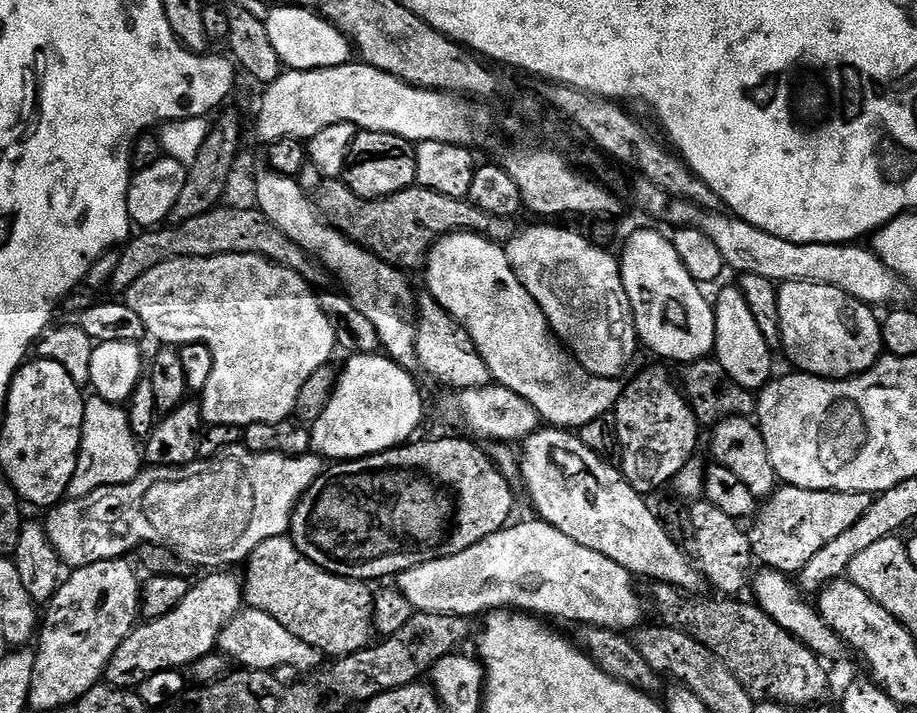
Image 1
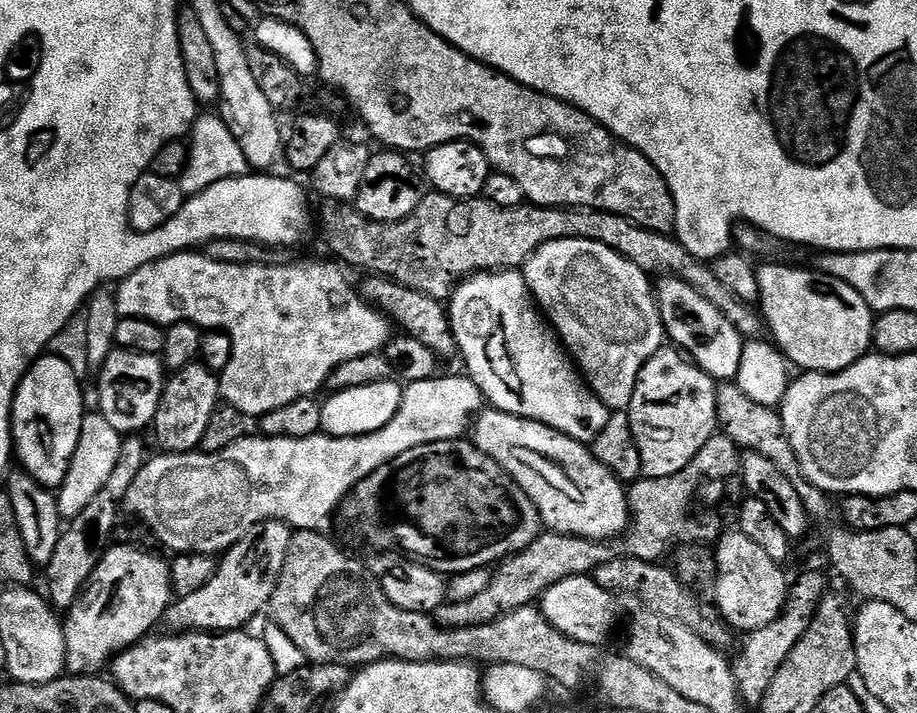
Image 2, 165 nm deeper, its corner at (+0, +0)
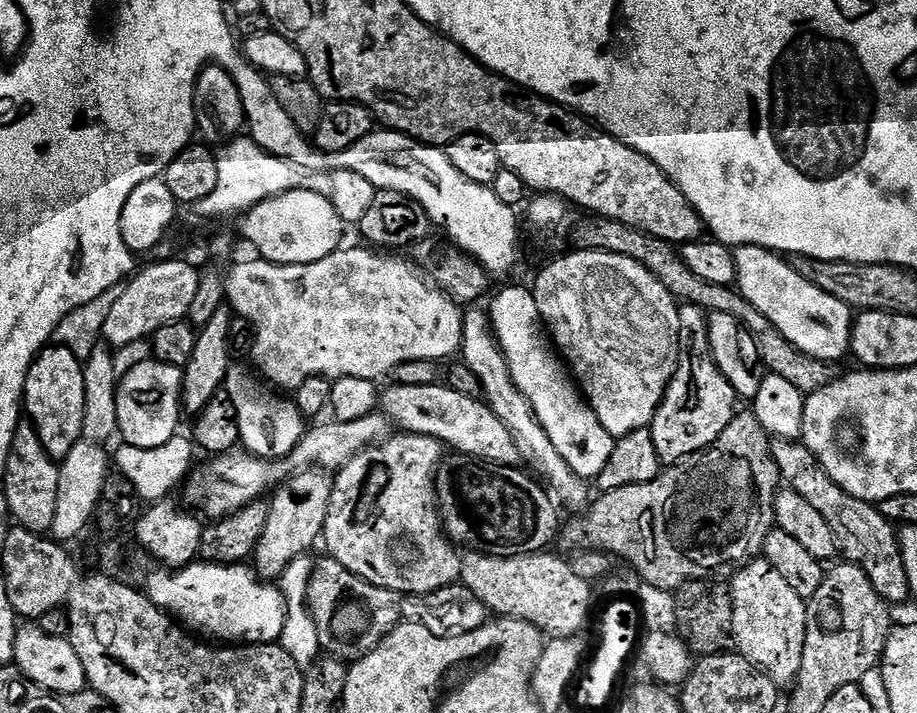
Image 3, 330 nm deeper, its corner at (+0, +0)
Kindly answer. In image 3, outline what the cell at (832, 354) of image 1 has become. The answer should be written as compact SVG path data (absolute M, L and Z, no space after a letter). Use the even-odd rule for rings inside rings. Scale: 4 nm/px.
M745 244L735 249L736 284L741 296L744 296L755 308L762 310L778 330L798 350L810 354L819 360L837 362L849 355L852 346L853 309L846 302L818 290L802 274L794 271L787 259L754 244Z

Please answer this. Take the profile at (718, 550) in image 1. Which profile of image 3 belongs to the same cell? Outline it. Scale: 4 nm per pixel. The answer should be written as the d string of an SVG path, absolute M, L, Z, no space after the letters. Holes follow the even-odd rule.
M763 558L741 568L730 582L730 591L734 610L732 637L739 655L760 668L777 687L789 687L801 670L808 621L807 601Z

